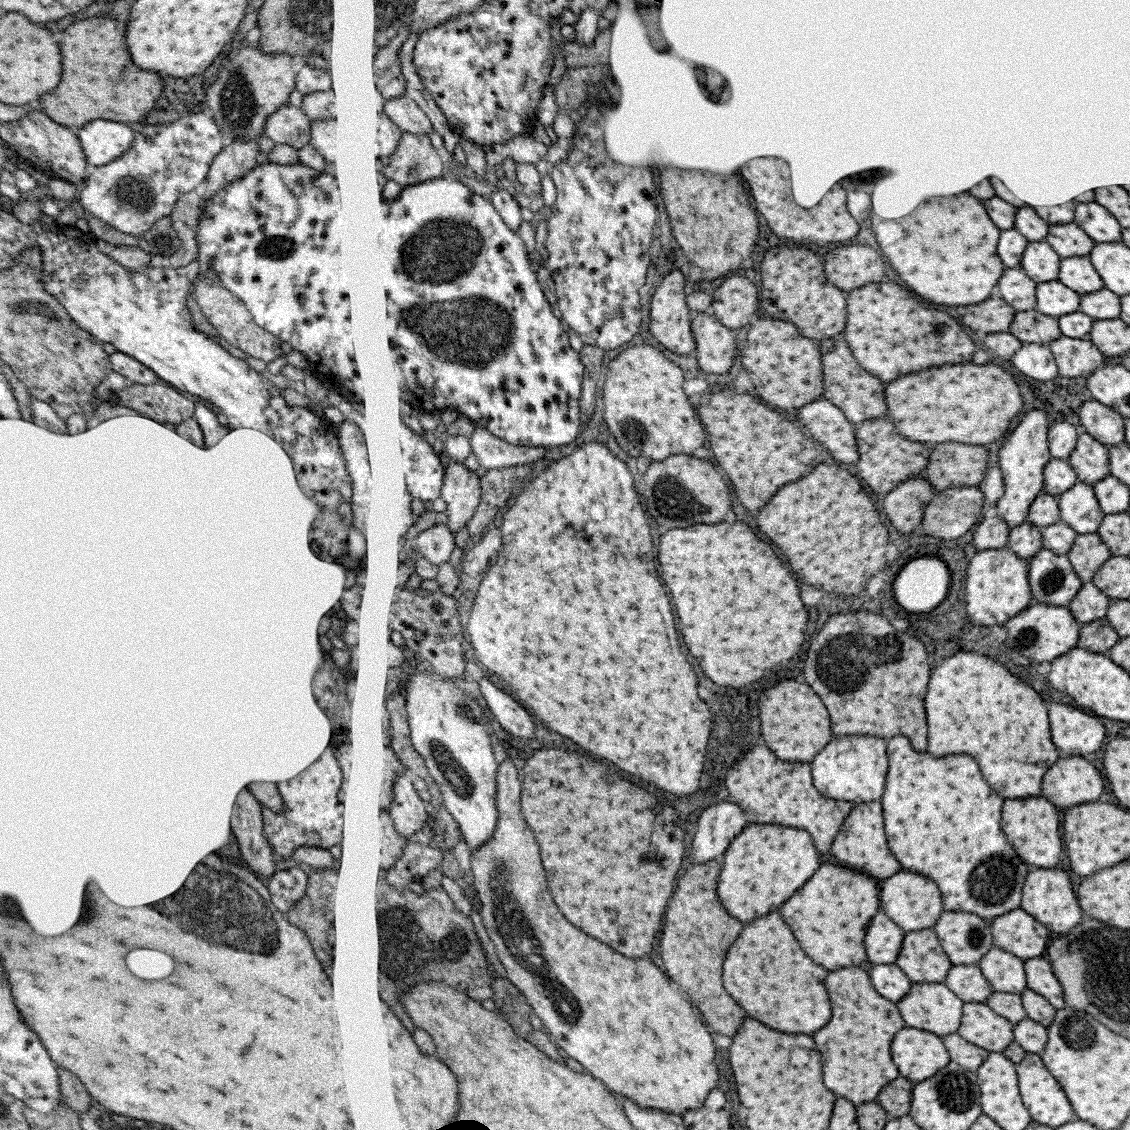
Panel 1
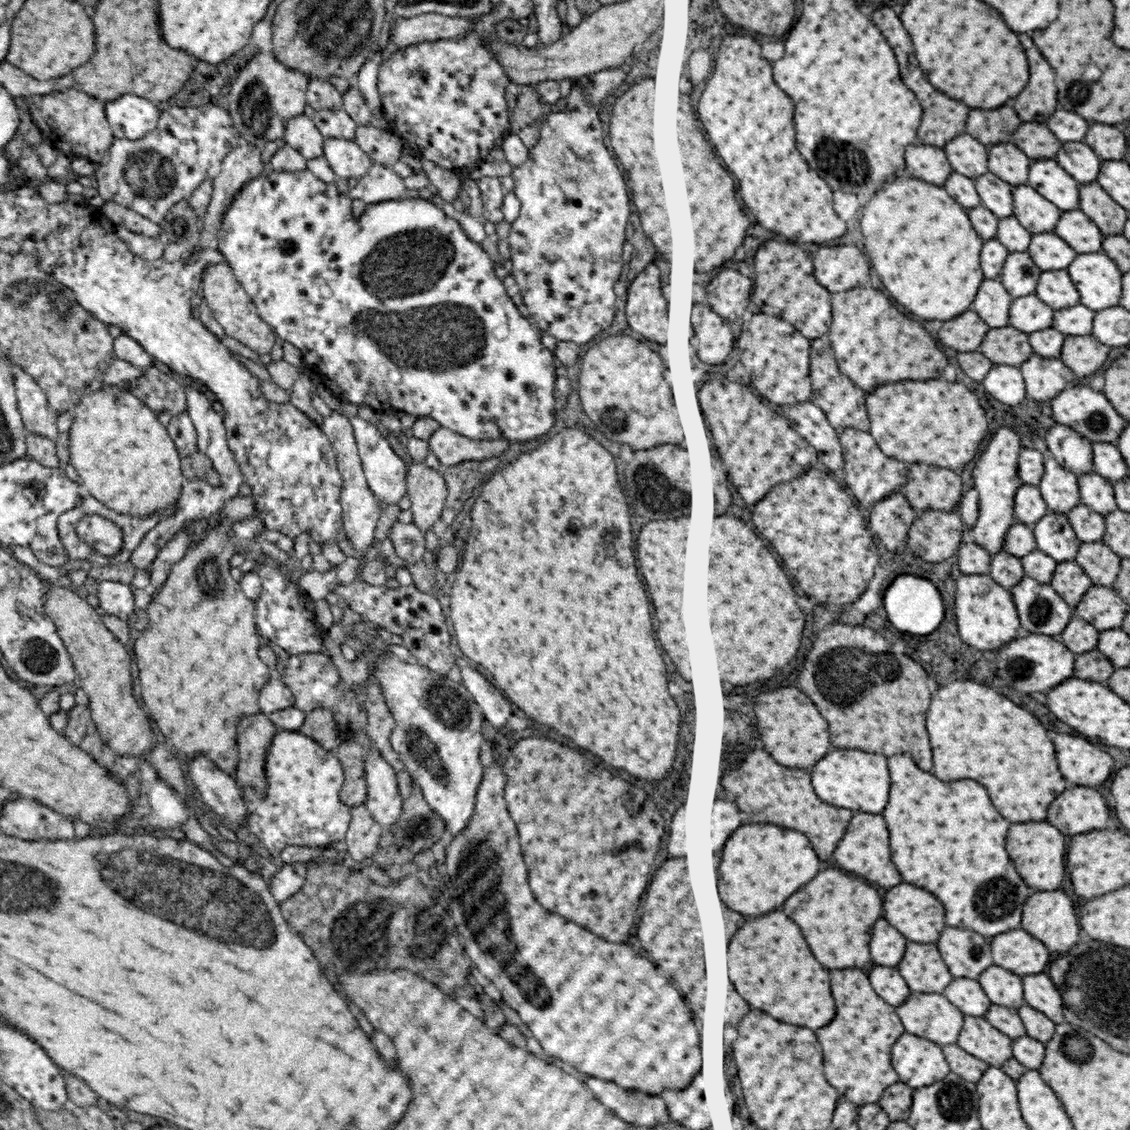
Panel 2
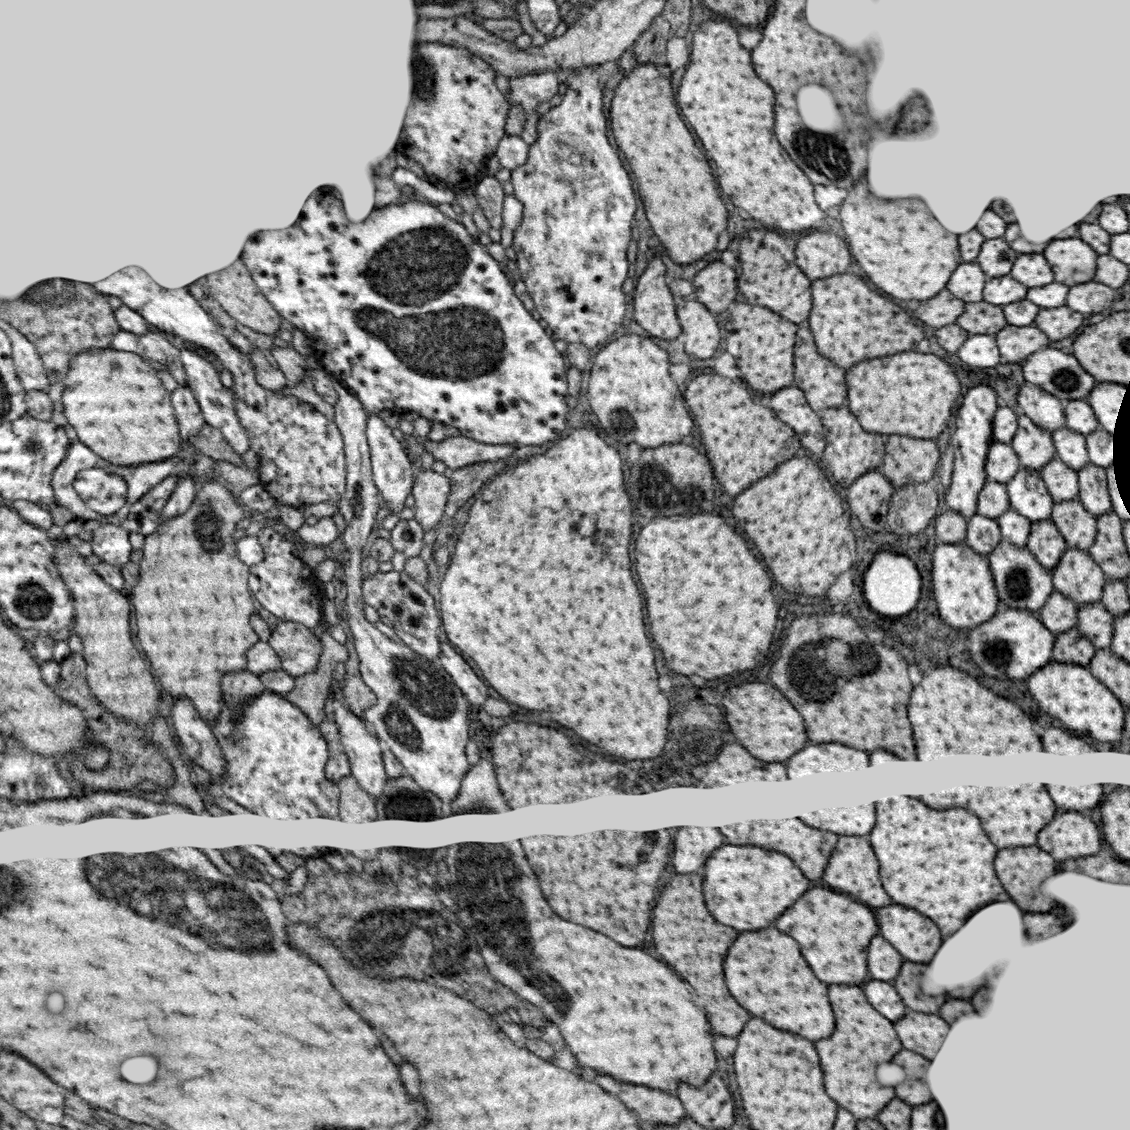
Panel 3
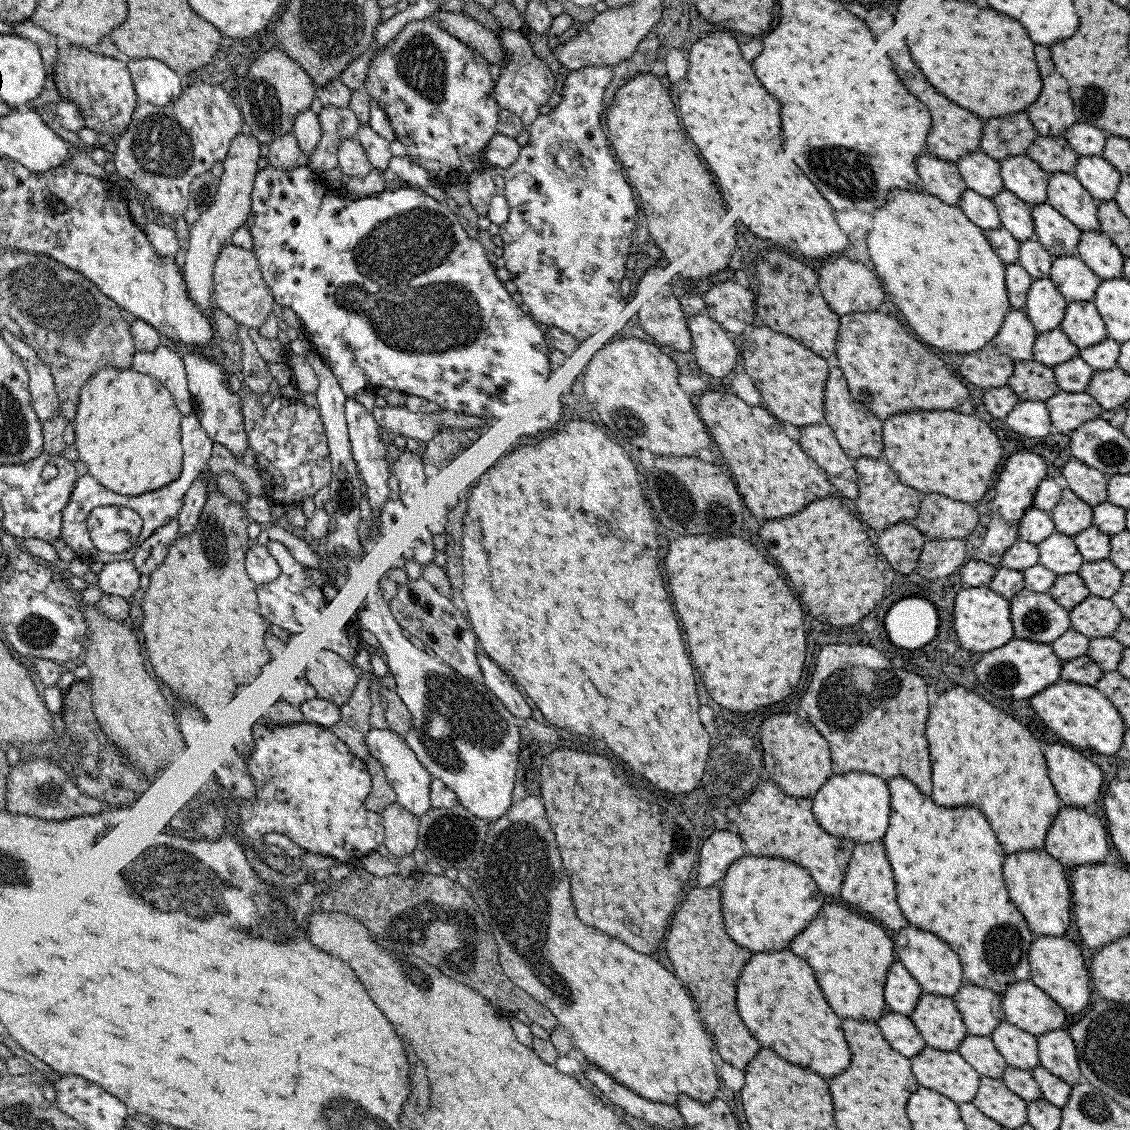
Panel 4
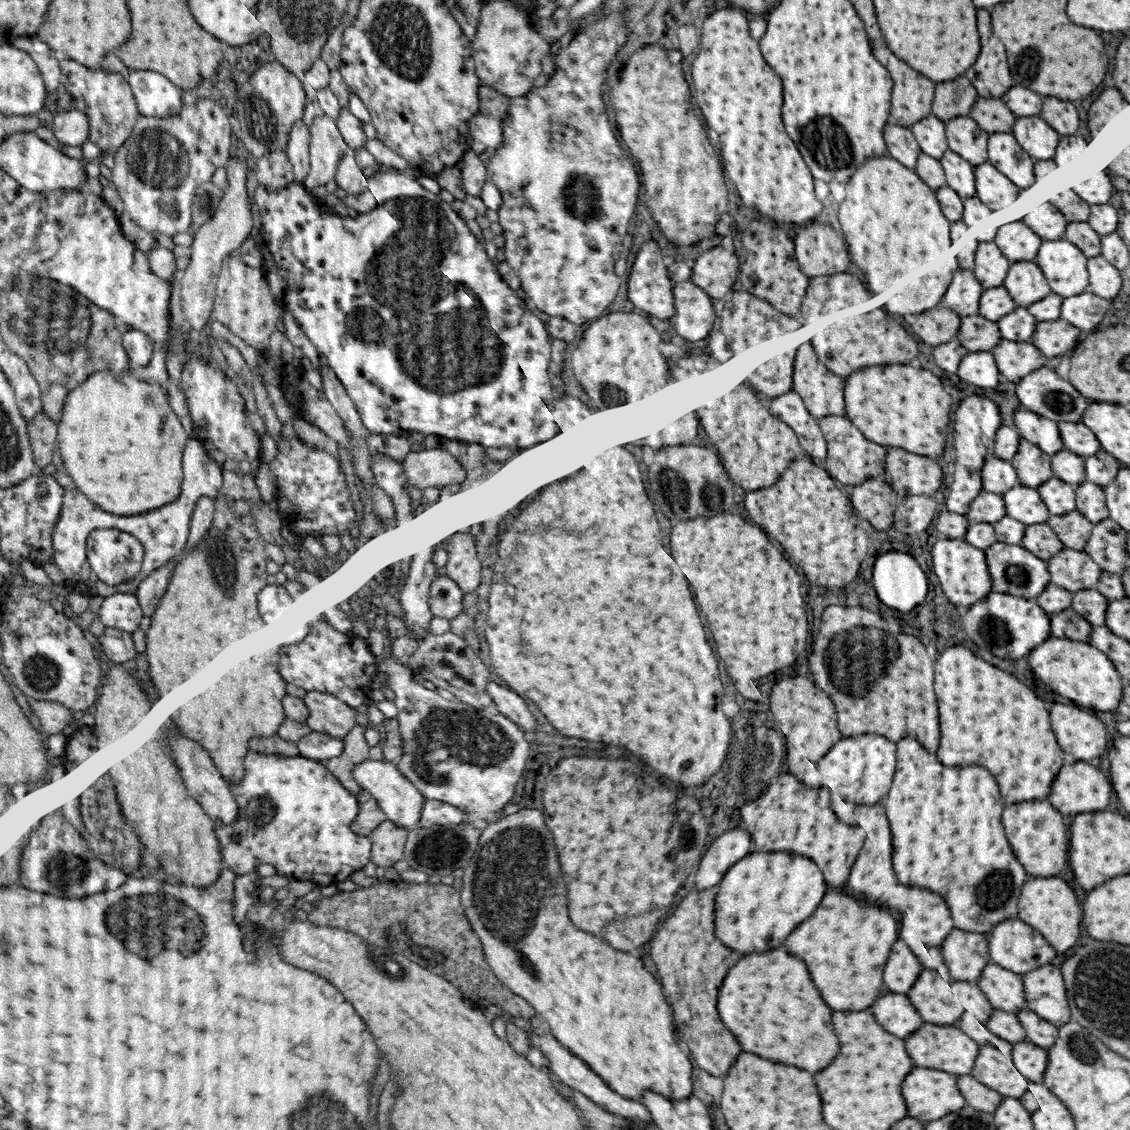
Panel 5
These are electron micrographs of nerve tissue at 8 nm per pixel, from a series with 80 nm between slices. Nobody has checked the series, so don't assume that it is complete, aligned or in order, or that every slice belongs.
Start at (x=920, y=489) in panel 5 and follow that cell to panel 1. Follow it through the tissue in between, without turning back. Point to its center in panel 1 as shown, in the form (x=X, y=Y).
(x=955, y=466)

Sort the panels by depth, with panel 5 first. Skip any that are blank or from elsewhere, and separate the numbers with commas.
5, 4, 3, 2, 1

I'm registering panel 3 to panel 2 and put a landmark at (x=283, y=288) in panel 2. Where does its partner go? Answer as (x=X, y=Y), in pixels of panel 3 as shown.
(x=288, y=281)

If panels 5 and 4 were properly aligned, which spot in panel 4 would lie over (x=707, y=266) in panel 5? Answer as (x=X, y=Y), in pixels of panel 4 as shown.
(x=722, y=299)

